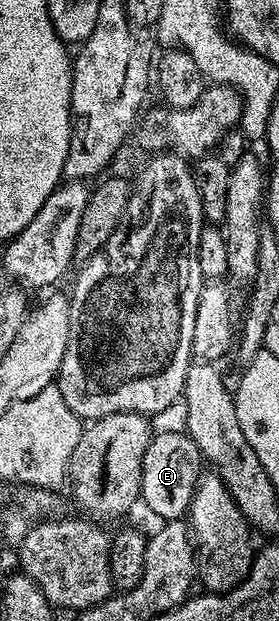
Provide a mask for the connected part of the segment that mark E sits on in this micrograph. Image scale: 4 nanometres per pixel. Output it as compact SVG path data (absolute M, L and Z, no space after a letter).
M188 432L156 434L143 455L140 504L142 506L145 504L155 516L161 517L162 522L182 520L186 516L193 498L193 486L196 485L199 470L202 468L200 465L203 465L201 452L196 443L189 438Z

